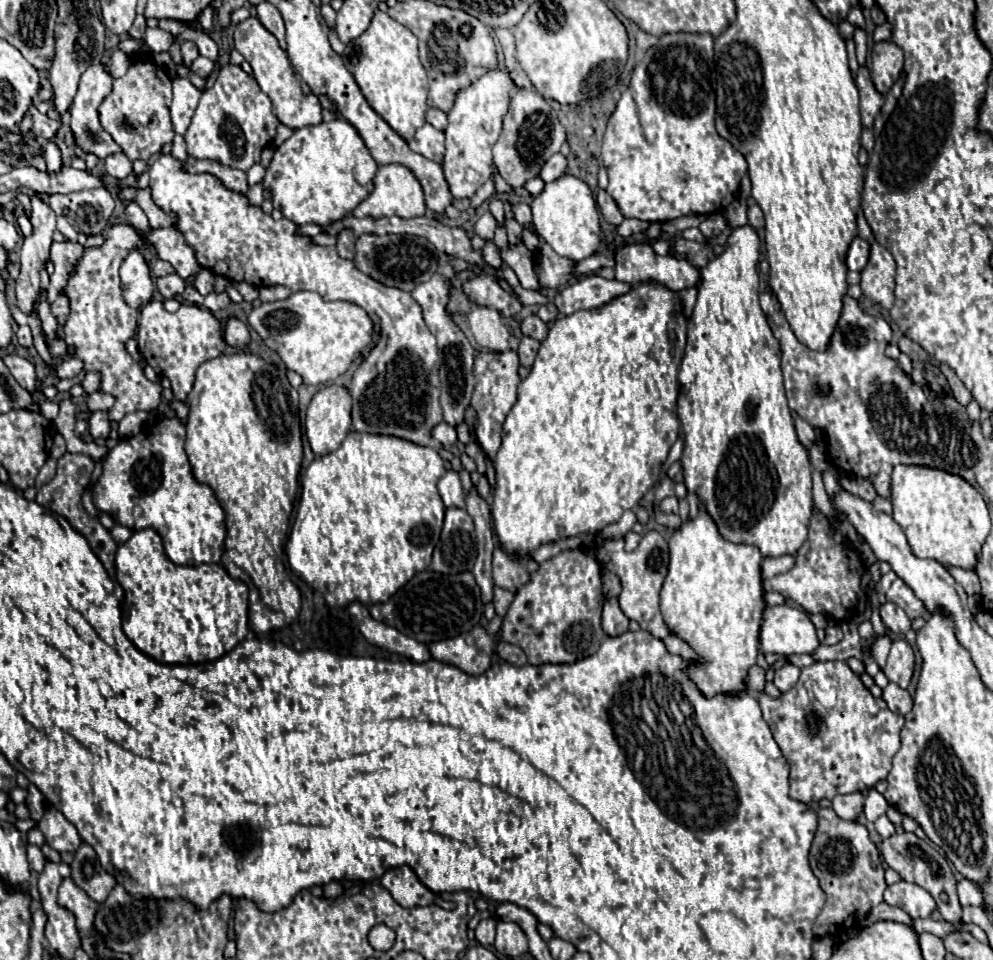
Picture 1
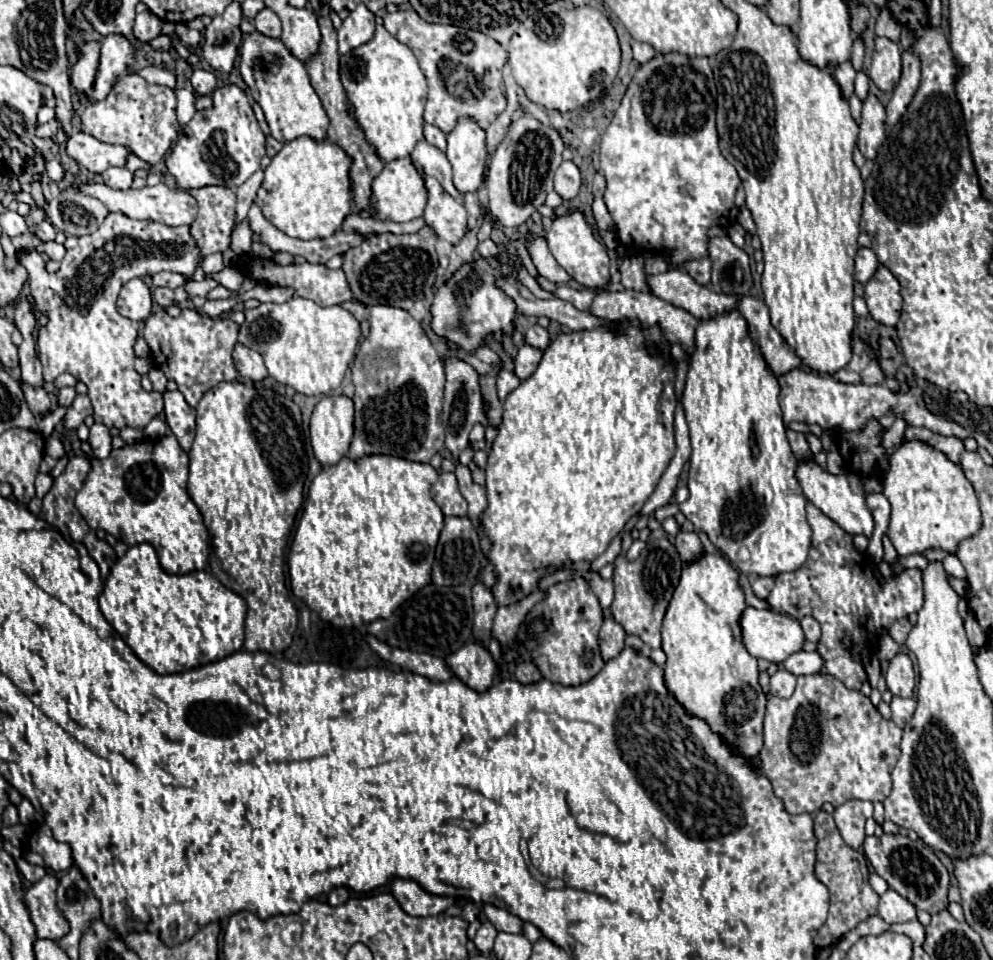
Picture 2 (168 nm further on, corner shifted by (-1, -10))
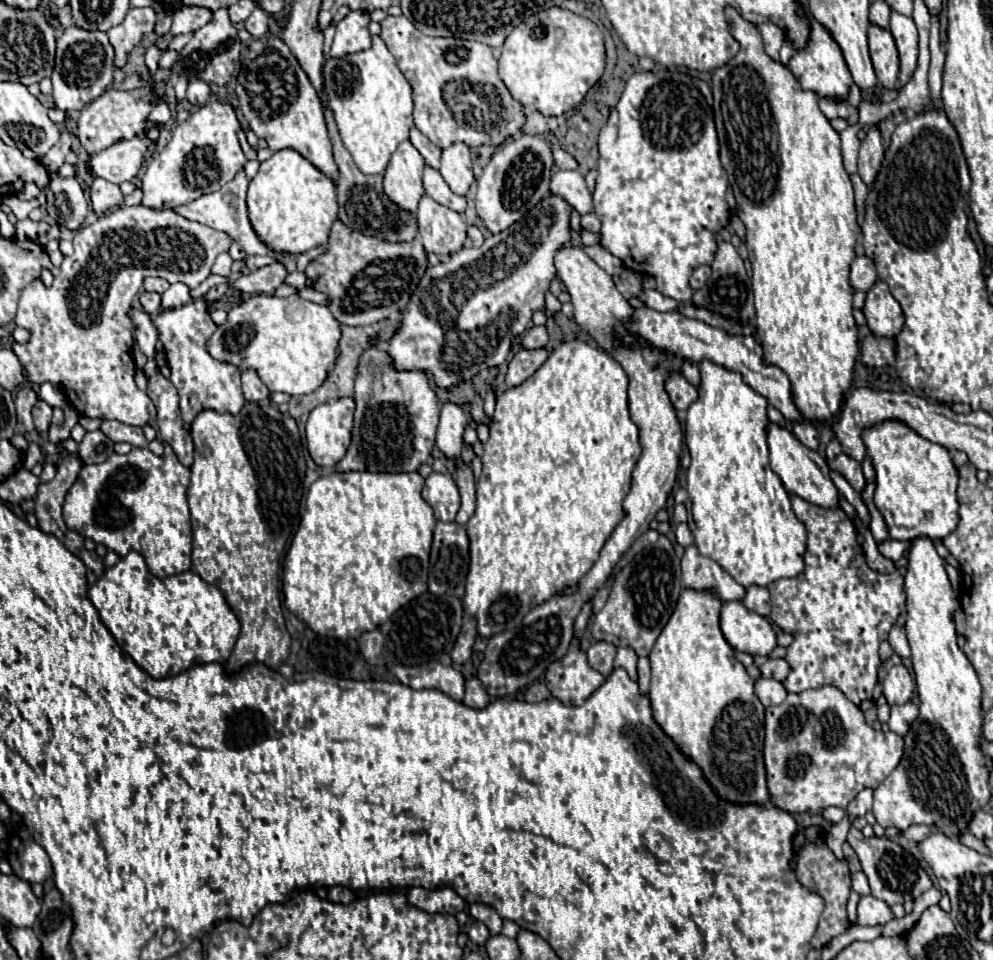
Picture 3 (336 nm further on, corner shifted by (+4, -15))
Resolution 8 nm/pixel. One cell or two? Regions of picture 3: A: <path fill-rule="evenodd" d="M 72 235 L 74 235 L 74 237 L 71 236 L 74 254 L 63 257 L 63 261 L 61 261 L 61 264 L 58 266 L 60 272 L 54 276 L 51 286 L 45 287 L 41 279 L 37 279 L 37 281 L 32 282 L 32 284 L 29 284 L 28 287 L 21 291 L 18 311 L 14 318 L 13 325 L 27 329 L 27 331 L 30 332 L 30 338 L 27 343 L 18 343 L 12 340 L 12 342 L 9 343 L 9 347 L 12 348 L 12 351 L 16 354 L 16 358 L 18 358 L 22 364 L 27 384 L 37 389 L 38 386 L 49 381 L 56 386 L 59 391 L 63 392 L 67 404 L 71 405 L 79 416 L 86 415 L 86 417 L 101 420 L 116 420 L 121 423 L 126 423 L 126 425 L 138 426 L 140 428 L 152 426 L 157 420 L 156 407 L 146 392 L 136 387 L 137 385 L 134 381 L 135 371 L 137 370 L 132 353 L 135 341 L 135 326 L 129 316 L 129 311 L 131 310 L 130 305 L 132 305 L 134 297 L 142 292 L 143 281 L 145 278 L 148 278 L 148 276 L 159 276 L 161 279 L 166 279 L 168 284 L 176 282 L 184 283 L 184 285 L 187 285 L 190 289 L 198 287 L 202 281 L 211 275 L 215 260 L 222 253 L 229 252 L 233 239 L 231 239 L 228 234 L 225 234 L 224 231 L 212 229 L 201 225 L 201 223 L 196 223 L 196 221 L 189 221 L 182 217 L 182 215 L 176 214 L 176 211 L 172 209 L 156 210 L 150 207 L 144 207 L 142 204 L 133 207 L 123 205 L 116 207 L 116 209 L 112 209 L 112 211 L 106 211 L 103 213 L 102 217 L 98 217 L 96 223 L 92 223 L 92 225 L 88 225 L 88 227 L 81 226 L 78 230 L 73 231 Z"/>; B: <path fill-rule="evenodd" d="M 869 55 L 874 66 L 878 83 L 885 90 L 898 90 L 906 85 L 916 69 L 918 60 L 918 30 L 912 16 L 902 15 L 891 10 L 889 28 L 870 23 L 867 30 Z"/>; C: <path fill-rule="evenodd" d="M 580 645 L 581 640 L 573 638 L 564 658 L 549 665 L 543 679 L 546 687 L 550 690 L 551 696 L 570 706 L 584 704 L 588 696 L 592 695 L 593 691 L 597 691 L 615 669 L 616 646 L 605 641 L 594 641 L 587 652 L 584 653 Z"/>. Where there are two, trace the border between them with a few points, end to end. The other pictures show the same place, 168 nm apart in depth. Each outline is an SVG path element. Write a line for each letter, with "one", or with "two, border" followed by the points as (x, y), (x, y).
A: one
B: two, border (889, 28), (888, 30), (893, 37), (898, 51), (898, 86)
C: two, border (586, 653), (587, 662), (607, 677)

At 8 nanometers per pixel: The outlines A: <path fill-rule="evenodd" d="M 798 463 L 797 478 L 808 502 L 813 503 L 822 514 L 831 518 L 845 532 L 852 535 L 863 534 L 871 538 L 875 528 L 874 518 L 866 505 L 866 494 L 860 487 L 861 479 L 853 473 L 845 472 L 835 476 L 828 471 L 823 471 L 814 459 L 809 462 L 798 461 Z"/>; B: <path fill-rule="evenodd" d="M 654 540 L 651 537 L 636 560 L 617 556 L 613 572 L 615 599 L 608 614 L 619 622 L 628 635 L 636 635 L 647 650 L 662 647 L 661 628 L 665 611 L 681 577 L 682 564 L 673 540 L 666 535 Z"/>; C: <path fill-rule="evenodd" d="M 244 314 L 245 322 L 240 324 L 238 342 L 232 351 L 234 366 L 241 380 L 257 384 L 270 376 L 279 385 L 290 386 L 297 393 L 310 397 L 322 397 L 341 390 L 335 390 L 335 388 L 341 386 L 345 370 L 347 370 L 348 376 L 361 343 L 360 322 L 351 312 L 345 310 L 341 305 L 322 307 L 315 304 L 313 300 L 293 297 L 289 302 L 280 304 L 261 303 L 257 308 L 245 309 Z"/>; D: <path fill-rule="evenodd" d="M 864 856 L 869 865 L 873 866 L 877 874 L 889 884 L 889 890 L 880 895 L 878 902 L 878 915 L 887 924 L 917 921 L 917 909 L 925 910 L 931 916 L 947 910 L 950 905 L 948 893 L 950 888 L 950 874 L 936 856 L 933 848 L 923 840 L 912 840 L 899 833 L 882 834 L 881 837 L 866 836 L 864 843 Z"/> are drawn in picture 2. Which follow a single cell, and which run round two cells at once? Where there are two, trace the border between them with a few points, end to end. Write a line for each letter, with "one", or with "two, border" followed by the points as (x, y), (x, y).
A: one
B: one
C: two, border (238, 342), (254, 349), (261, 356), (268, 375)
D: two, border (890, 889), (894, 889), (906, 897), (916, 907)

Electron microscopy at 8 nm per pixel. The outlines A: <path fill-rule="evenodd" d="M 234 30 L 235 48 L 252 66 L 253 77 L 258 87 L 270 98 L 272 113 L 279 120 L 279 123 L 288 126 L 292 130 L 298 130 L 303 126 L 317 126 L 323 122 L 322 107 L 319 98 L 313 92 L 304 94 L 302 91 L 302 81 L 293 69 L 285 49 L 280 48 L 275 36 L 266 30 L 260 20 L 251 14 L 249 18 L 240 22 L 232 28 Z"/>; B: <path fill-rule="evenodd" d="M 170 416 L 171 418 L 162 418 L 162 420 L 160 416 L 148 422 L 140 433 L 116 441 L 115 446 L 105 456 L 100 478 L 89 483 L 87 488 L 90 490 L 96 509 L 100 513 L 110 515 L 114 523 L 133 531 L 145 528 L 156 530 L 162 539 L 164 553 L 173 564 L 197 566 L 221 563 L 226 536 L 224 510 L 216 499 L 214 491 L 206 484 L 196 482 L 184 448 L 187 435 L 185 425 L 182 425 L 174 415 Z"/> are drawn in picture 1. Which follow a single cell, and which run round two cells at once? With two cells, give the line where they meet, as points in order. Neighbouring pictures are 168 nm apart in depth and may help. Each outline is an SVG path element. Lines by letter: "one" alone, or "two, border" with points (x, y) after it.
A: one
B: one

